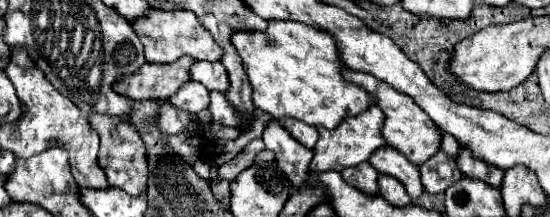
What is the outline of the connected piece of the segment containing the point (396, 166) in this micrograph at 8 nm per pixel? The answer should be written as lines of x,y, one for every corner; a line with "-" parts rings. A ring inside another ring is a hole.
392,146
378,148
372,154
370,164
378,172
400,180
412,200
418,200
424,194
424,186
422,186
422,180
420,180
418,166
414,166
412,162
408,162
400,152
396,152
396,148
392,148

